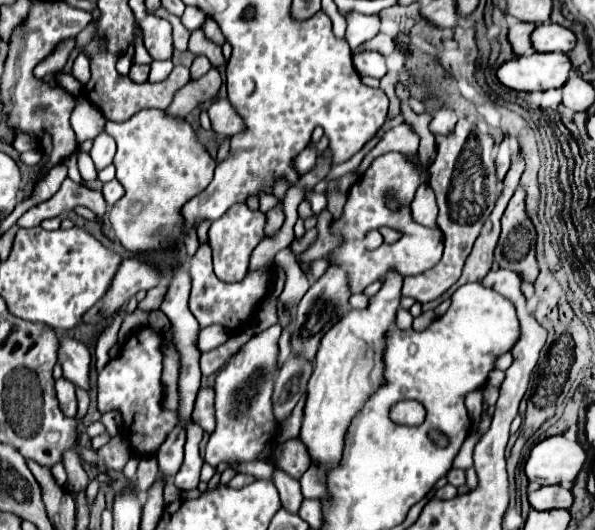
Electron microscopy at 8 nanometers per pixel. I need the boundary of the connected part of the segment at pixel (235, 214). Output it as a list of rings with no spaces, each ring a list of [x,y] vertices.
[[[235,204],[223,218],[215,220],[209,228],[209,242],[213,248],[213,264],[215,274],[223,282],[239,282],[247,274],[249,258],[253,248],[263,240],[263,228],[265,228],[266,215],[261,211],[250,210],[246,204]]]

